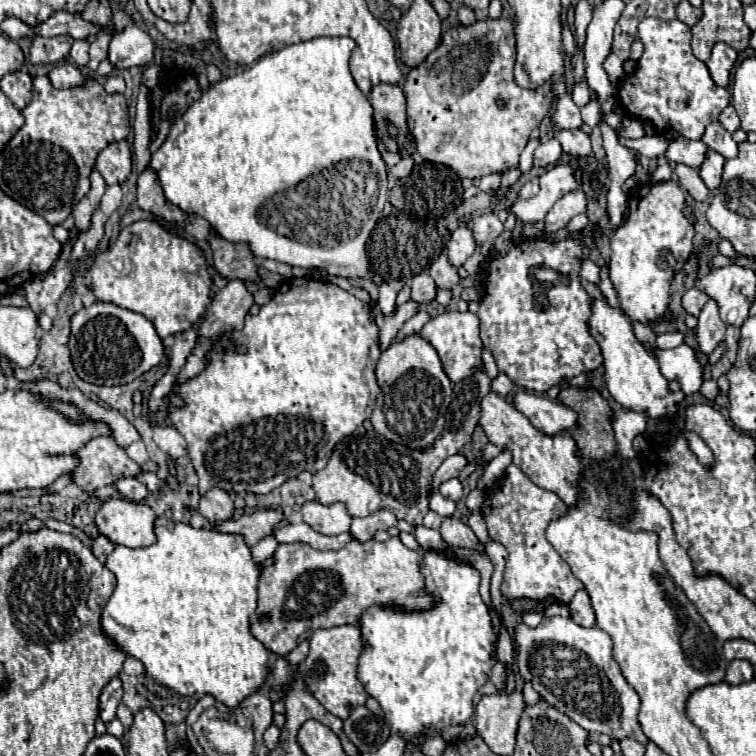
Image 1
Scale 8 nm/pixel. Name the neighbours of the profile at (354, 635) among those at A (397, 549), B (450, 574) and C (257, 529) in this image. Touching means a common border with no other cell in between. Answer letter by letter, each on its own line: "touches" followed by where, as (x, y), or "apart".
A: touches (331, 626)
B: touches (358, 661)
C: apart

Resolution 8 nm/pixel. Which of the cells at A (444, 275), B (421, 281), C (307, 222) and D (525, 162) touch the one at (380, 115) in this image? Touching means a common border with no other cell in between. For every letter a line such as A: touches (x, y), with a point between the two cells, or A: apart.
A: apart
B: apart
C: touches (375, 133)
D: apart

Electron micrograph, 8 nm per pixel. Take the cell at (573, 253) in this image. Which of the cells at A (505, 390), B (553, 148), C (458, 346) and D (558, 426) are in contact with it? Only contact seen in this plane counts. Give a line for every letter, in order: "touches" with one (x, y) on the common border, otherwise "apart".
A: touches (509, 378)
B: apart
C: touches (479, 330)
D: touches (534, 391)

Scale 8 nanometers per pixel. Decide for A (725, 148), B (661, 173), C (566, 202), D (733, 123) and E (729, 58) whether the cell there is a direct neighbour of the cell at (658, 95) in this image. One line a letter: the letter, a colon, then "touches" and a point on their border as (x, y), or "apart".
A: touches (707, 126)
B: apart
C: apart
D: touches (721, 111)
E: touches (712, 78)

